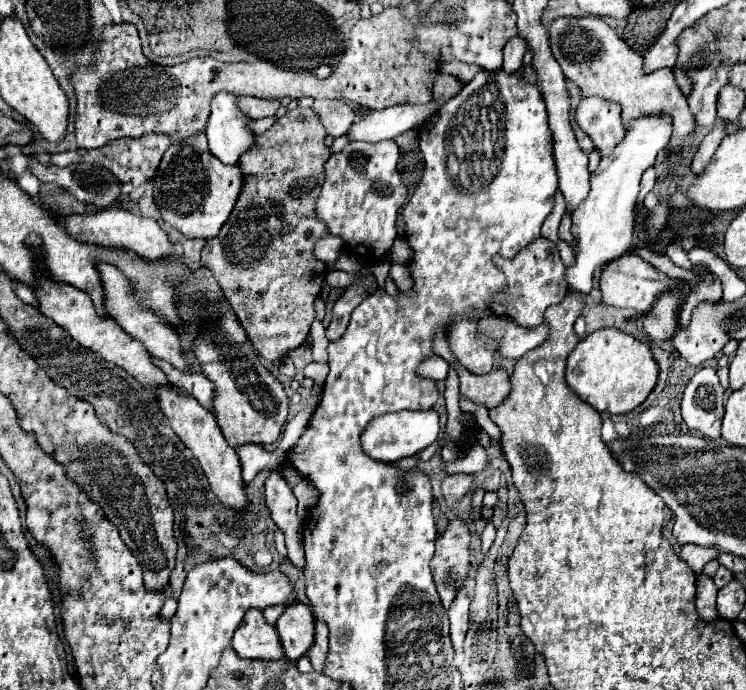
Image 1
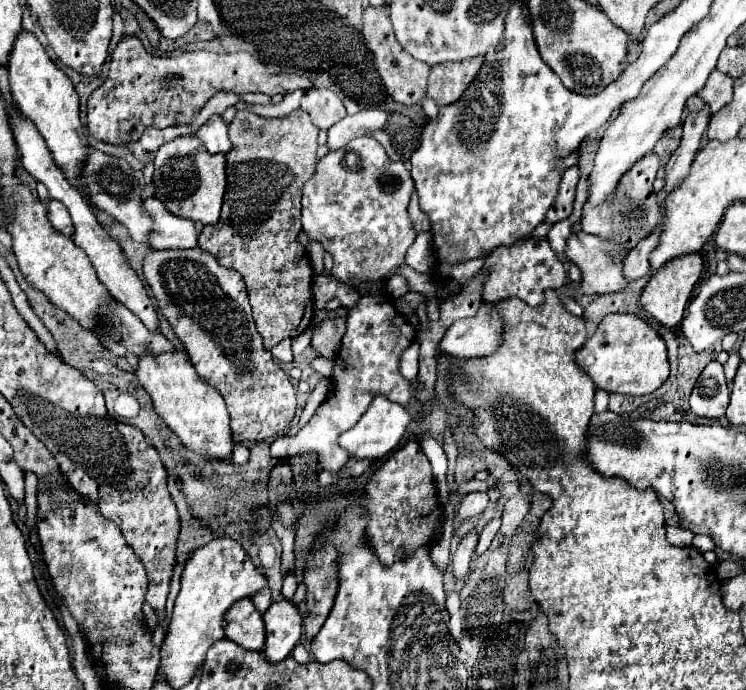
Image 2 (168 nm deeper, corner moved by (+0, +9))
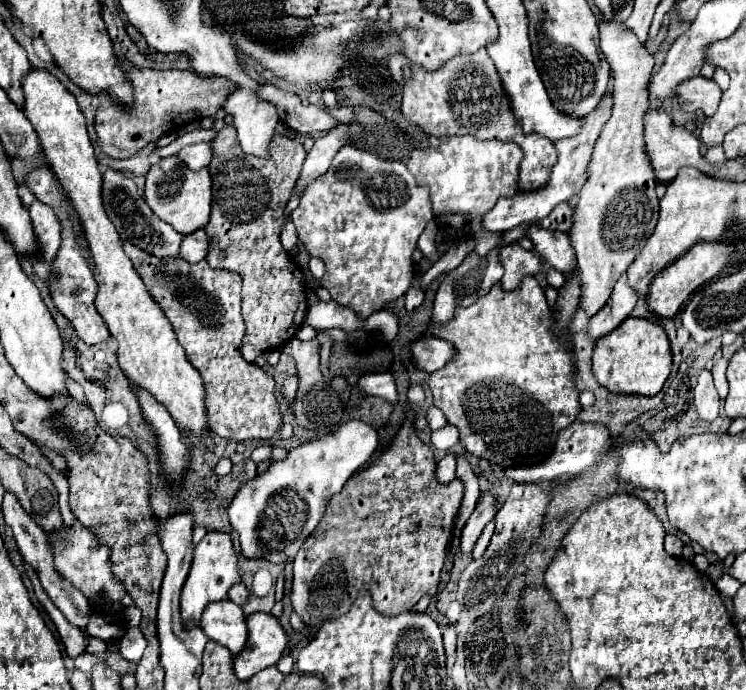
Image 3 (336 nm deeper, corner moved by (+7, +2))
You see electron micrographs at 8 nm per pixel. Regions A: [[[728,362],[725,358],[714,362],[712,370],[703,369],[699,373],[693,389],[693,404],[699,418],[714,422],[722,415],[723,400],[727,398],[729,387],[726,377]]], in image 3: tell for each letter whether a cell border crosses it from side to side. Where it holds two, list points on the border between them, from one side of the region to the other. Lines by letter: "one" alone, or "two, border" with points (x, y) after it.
A: two, border (711, 371), (714, 388), (722, 400)

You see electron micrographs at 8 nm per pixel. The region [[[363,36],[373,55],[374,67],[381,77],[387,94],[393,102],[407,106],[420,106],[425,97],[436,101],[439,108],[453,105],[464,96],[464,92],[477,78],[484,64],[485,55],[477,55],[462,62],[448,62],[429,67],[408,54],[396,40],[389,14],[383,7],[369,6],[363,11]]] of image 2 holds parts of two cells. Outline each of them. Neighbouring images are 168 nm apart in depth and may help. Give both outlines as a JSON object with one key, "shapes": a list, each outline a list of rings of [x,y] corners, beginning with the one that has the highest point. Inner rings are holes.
{"shapes":[[[[369,6],[363,11],[363,36],[369,51],[373,55],[374,67],[381,77],[387,94],[393,102],[407,106],[420,106],[425,99],[425,87],[427,87],[430,67],[408,54],[396,40],[389,14],[383,7]]],[[[477,55],[462,62],[448,62],[432,66],[428,76],[425,97],[436,101],[439,108],[453,105],[477,78],[485,55]]]]}

